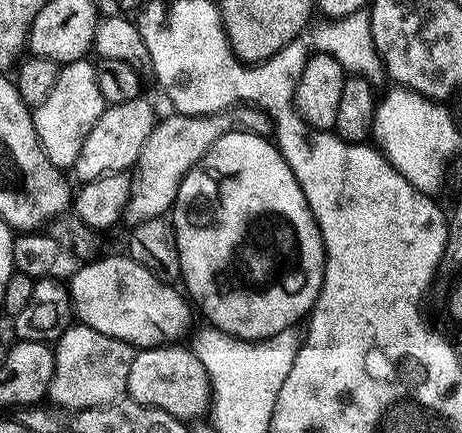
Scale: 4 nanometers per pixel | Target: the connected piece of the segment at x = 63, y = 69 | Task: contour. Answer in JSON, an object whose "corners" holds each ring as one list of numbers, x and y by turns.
{"corners":[[85,59,61,65,52,94,48,94,48,98,44,98,32,112,38,145,50,161,63,170,73,169,76,158,80,158,80,146,84,146,84,138,88,138,88,130,96,126,100,114,104,114,108,106,104,94,100,94,100,85,96,83,96,67,90,63]]}

